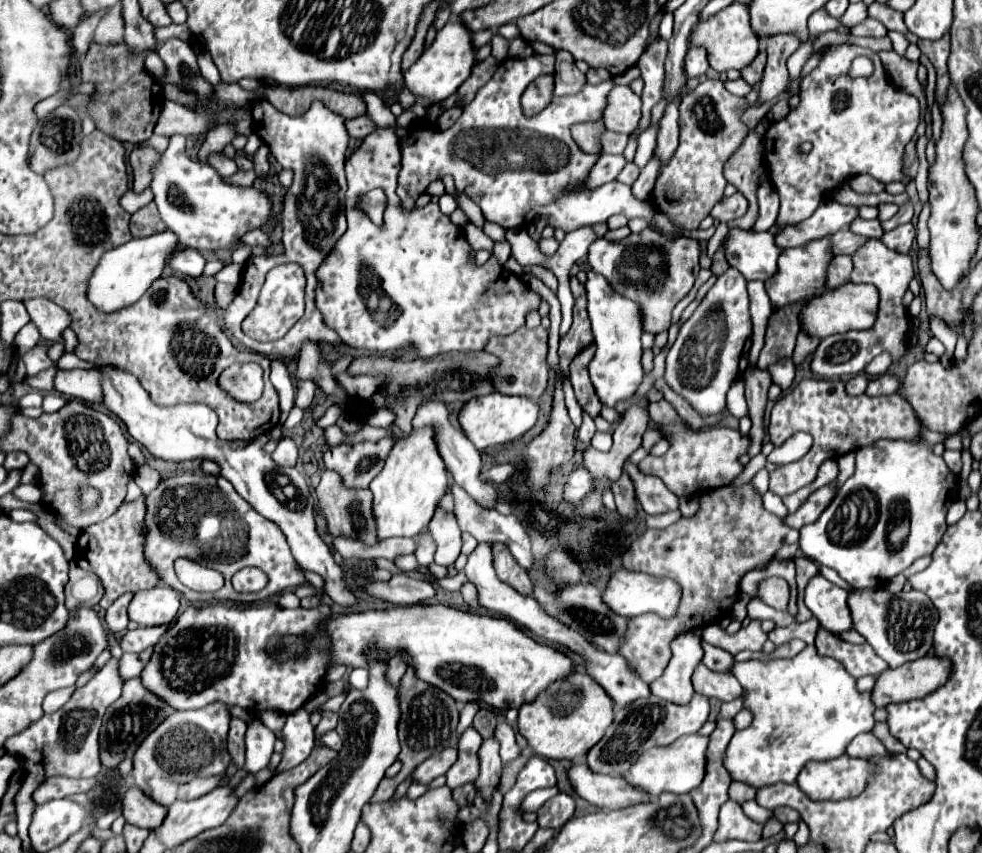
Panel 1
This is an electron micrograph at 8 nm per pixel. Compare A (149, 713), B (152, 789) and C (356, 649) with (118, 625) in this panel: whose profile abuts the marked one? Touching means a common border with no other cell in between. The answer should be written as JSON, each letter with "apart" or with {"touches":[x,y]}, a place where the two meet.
{"A":"apart","B":"apart","C":"apart"}

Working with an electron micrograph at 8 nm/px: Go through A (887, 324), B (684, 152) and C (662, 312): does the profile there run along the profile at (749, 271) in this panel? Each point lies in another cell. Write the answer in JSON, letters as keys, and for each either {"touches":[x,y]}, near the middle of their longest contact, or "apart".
{"A":"apart","B":"apart","C":"apart"}

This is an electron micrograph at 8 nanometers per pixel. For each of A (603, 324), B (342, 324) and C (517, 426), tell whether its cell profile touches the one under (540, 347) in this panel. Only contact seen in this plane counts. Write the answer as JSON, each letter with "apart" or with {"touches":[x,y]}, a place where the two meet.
{"A":"apart","B":{"touches":[502,335]},"C":{"touches":[515,395]}}

